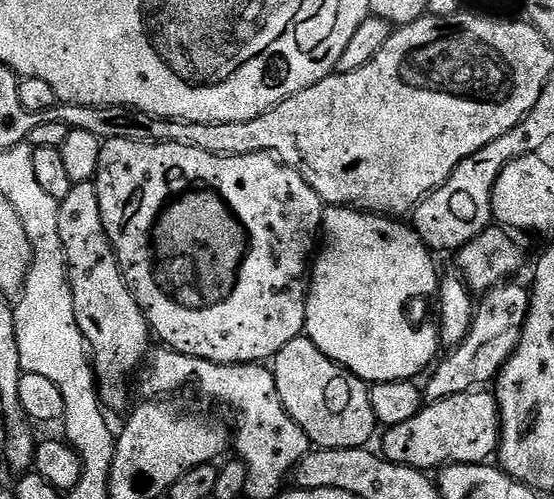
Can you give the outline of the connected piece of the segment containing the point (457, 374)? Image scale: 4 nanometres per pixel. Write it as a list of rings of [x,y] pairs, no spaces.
[[[514,283],[499,284],[497,288],[491,288],[481,297],[474,313],[474,321],[464,342],[458,344],[451,351],[454,353],[446,361],[443,359],[429,373],[430,381],[424,384],[424,396],[427,401],[452,398],[461,392],[489,385],[486,384],[489,380],[490,383],[497,381],[498,373],[502,371],[512,353],[518,349],[530,313],[530,288],[526,286],[521,288]]]

